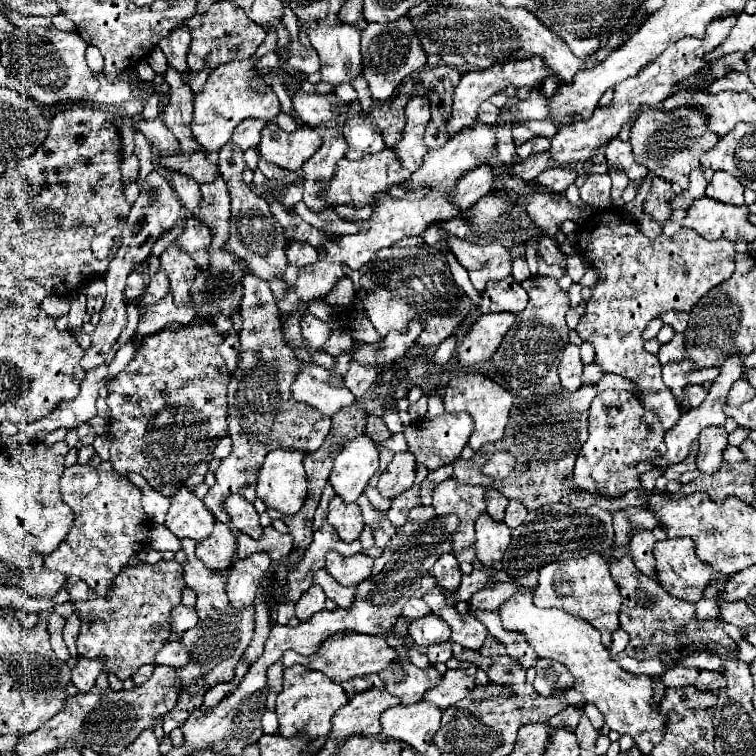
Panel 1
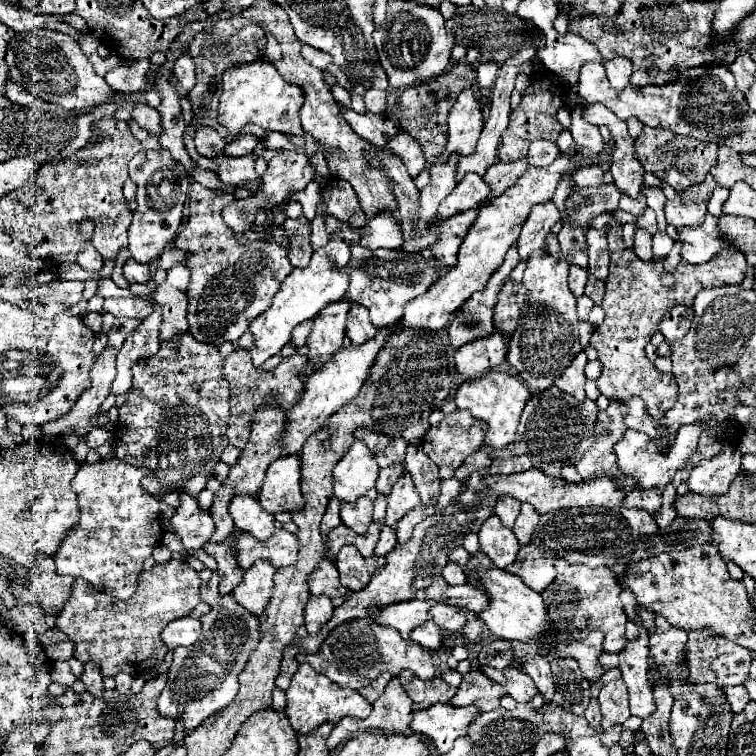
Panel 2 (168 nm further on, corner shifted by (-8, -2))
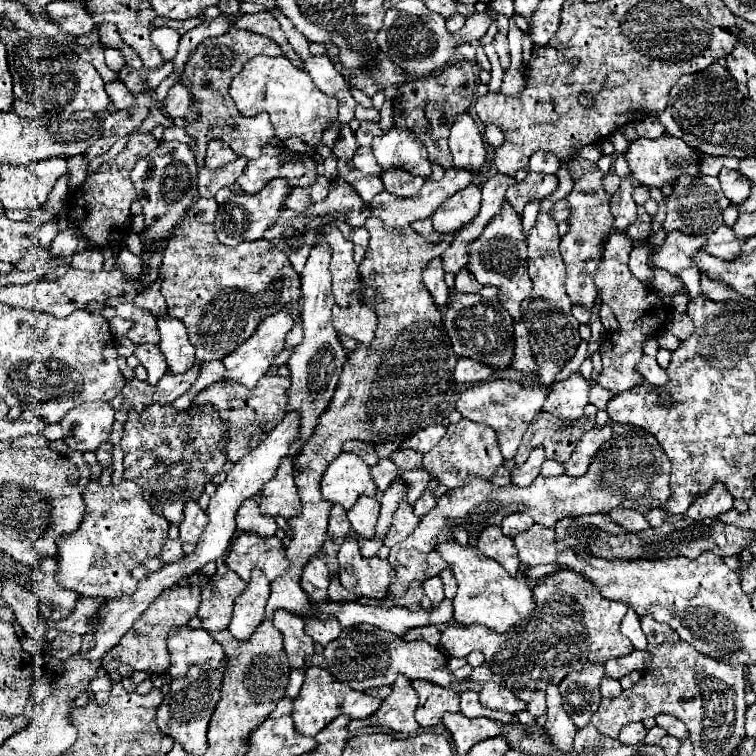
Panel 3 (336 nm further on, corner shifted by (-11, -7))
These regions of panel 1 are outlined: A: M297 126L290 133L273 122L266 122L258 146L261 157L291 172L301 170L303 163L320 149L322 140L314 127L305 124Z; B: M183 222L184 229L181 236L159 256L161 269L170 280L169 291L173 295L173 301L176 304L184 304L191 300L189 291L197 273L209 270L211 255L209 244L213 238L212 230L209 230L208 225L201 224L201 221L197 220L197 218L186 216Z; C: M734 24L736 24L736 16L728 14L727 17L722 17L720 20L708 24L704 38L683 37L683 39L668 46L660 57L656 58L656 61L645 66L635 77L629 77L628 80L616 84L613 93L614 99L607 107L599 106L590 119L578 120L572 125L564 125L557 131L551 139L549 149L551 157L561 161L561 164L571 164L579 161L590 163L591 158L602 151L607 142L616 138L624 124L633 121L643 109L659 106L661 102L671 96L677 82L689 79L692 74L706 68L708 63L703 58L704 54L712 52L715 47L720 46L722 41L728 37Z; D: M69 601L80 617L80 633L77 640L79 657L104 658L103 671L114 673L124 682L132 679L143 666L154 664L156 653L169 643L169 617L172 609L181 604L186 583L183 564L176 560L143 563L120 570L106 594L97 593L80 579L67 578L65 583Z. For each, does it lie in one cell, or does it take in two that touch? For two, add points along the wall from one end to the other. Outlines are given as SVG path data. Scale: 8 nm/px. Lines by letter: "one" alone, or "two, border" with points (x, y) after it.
A: one
B: two, border (174, 243), (189, 254), (200, 270)
C: one
D: one

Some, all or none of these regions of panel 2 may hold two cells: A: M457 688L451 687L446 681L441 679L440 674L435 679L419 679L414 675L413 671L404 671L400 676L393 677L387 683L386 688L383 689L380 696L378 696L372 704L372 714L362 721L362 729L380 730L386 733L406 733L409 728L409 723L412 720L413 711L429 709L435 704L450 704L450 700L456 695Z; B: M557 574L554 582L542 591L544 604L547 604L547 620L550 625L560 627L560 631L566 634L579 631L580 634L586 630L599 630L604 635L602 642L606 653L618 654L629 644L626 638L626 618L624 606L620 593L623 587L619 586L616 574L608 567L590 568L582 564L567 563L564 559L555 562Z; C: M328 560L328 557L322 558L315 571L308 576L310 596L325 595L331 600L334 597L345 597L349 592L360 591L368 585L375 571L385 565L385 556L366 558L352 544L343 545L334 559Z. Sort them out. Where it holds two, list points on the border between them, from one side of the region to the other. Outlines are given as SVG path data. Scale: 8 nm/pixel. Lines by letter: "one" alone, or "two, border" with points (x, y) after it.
A: two, border (399, 676), (405, 693), (412, 701), (411, 707), (413, 710)
B: one
C: two, border (333, 559), (339, 580), (349, 591)

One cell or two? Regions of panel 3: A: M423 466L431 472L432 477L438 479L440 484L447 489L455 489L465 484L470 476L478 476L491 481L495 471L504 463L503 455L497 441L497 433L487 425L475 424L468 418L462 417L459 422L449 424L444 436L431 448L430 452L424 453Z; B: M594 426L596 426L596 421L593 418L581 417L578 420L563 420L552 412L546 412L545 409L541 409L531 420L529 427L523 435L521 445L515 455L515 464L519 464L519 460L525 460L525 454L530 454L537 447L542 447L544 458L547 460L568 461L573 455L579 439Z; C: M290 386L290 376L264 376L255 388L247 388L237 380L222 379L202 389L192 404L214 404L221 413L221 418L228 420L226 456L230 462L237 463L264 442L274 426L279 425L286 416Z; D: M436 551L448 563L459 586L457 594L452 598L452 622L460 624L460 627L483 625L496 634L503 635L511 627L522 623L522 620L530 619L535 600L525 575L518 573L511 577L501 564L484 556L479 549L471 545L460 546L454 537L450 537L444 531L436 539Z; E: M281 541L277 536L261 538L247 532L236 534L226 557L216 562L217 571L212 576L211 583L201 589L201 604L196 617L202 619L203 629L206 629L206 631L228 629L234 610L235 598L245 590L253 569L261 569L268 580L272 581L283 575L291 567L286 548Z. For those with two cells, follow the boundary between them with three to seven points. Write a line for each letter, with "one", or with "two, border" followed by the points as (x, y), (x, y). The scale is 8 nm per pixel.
A: one
B: one
C: one
D: one
E: two, border (223, 560), (234, 571), (246, 583)

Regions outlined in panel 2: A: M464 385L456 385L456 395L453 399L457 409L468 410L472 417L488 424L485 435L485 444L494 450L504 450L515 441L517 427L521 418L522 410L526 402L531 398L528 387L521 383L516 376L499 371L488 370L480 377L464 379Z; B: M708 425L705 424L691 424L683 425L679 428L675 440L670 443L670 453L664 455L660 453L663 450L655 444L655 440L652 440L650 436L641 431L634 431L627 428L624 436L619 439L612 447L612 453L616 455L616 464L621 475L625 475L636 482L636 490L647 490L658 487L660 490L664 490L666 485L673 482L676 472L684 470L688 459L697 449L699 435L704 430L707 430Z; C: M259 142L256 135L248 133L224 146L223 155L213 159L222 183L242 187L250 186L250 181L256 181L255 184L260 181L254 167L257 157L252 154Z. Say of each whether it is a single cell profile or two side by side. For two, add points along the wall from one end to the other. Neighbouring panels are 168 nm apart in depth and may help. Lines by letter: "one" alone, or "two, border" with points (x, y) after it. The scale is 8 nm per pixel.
A: one
B: one
C: two, border (223, 153), (225, 156), (233, 157), (251, 154)

